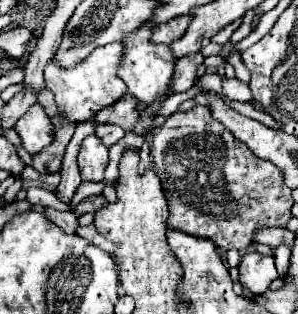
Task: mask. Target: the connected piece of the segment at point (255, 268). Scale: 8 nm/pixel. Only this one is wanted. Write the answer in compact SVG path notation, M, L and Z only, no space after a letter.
M255 251L243 255L239 263L239 281L243 289L251 291L253 295L261 295L269 289L269 285L275 279L279 279L279 273L275 269L275 259L271 255L259 255Z

